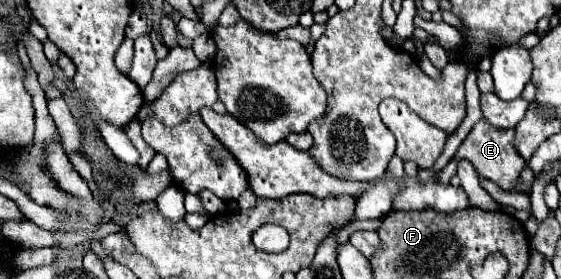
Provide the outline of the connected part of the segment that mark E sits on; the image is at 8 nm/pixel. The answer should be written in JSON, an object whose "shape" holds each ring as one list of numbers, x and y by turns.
{"shape":[[482,118,480,122,474,124,468,138,458,148,458,156,468,158,474,164,478,176,496,182,498,186,502,186,502,190,510,190,514,186,514,180,518,180,522,168,526,166,522,156,518,156,518,152,514,150,512,138,514,138,514,130,494,130,494,126,490,126]]}

